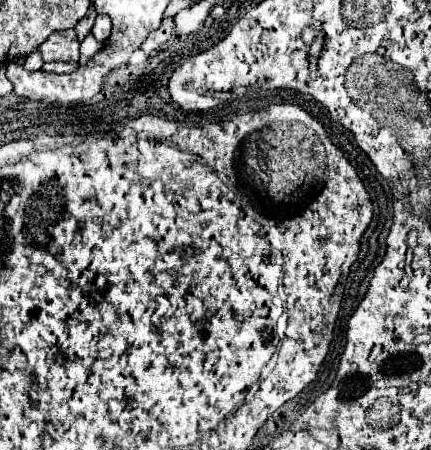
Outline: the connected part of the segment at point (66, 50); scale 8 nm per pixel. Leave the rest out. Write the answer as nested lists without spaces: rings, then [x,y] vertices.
[[[74,30],[54,32],[46,42],[40,44],[44,62],[78,62],[78,40]]]

